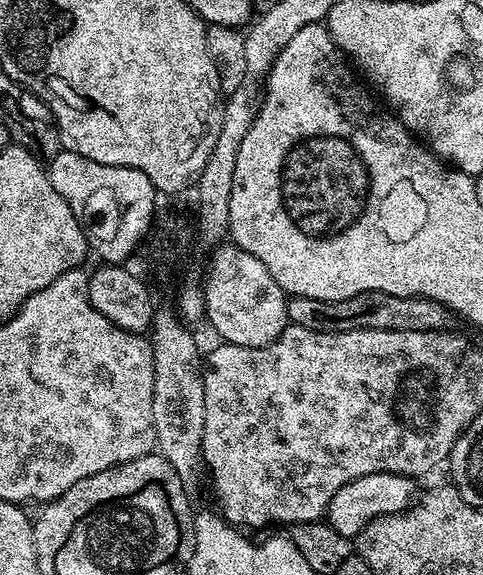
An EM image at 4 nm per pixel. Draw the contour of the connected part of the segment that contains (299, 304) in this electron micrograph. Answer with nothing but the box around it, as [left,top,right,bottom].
[288,292,454,332]

